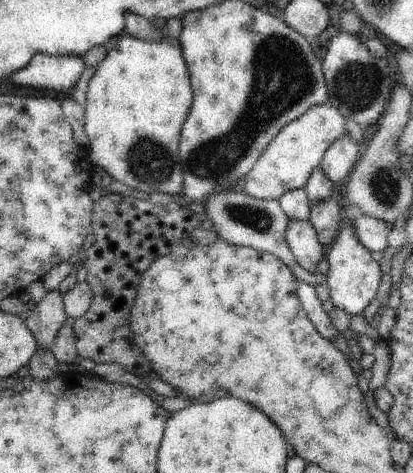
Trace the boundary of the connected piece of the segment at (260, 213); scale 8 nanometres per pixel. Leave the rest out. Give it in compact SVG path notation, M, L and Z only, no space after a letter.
M230 188L226 191L211 193L201 202L205 207L204 217L212 221L212 231L215 231L217 237L222 238L226 243L235 246L248 246L279 257L286 267L290 268L290 272L295 275L298 282L312 285L315 289L327 282L326 274L310 273L296 261L294 254L290 251L285 240L285 229L289 217L282 211L279 200L259 200L239 189Z

